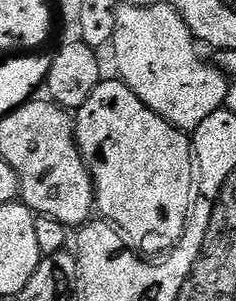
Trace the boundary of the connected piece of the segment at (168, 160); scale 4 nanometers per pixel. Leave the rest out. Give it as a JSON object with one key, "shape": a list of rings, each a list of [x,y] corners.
{"shape":[[[102,79],[99,87],[75,113],[77,146],[93,177],[95,209],[104,220],[121,230],[126,242],[138,254],[168,254],[185,234],[195,200],[195,158],[188,132],[167,123],[147,107],[120,79]]]}

